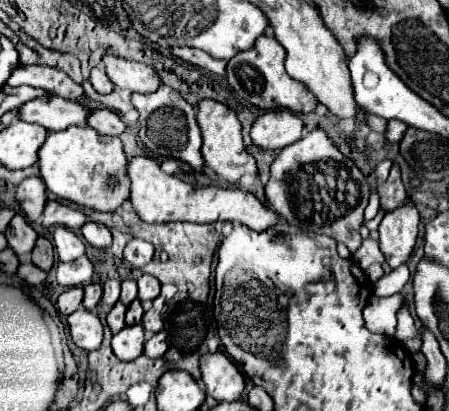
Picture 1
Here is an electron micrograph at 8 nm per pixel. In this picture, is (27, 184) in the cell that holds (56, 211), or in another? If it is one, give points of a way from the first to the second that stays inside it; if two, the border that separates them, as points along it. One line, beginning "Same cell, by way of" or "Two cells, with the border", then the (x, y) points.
Two cells, with the border (39, 223), (41, 220), (41, 216), (43, 215), (46, 203), (49, 201), (50, 196)

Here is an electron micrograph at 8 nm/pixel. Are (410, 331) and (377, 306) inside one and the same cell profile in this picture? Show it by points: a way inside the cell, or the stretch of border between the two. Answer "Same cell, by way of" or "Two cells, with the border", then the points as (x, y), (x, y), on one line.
Two cells, with the border (394, 338), (394, 333), (397, 327), (396, 316), (398, 314), (398, 311), (406, 303)

